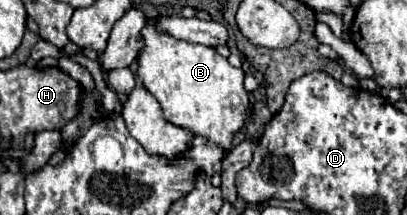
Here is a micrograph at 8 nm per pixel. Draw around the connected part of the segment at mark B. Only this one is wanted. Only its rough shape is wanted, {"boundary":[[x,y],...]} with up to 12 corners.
{"boundary":[[141,31],[163,117],[225,153],[245,125],[243,69],[215,49]]}

